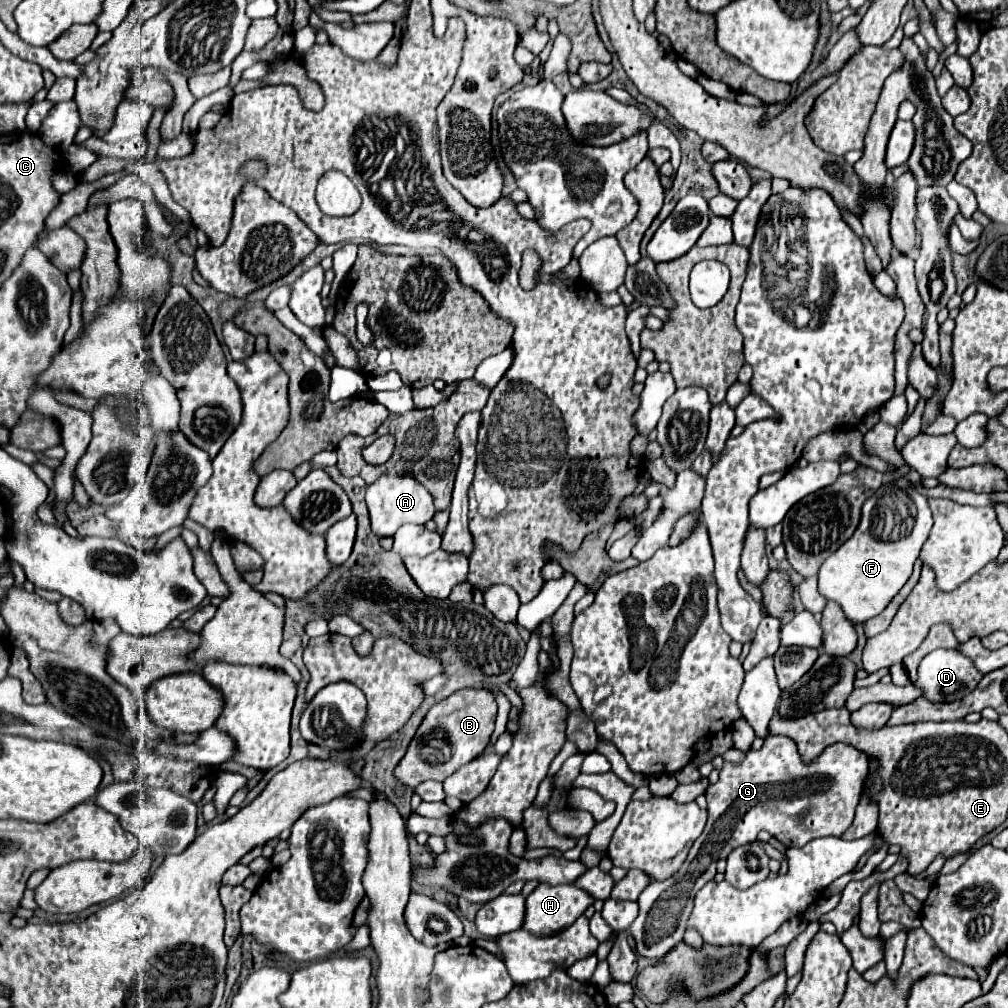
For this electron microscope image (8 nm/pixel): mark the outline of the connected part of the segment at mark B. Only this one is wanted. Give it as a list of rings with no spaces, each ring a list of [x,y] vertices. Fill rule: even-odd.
[[[462,689],[450,695],[450,699],[434,705],[428,711],[426,721],[418,727],[418,733],[412,739],[402,763],[396,767],[398,781],[410,787],[416,787],[428,779],[444,781],[458,767],[476,759],[490,743],[497,712],[496,700],[486,689]]]

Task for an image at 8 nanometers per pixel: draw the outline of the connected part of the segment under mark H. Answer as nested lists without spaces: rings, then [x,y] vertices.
[[[538,885],[526,899],[526,921],[522,929],[532,931],[534,935],[554,935],[566,927],[570,927],[590,905],[594,905],[594,897],[576,885]]]

